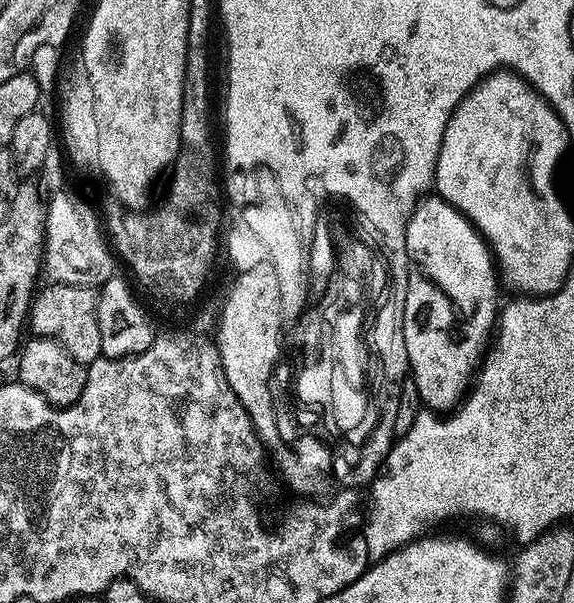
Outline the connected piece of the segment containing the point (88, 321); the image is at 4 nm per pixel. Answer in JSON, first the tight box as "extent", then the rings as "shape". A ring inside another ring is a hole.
{"extent":[29,282,103,365],"shape":[[[54,282],[48,285],[48,288],[40,287],[34,293],[29,313],[30,331],[32,328],[35,331],[32,333],[44,340],[56,340],[77,362],[88,365],[100,359],[103,351],[101,332],[97,330],[96,289]]]}

